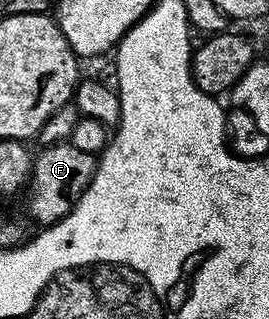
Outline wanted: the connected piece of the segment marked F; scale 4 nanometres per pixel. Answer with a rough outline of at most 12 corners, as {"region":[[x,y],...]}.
{"region":[[70,141],[44,146],[25,195],[46,228],[74,208],[97,158]]}

